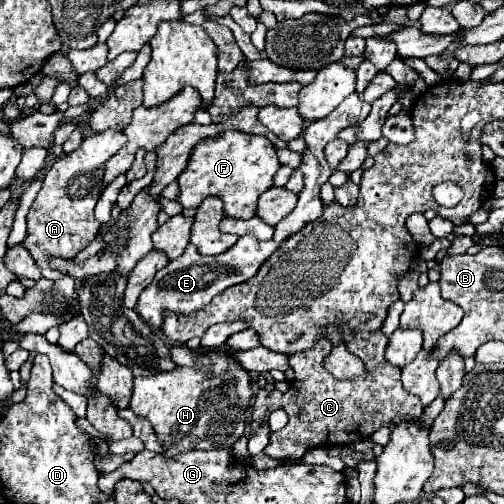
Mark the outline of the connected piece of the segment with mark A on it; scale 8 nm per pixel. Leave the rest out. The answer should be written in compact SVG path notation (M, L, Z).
M107 129L85 137L81 147L67 157L57 159L57 163L47 171L43 187L27 215L27 237L23 245L29 249L39 267L47 267L47 257L75 257L83 251L103 227L95 219L95 205L101 197L105 163L127 143L127 137L117 129Z

